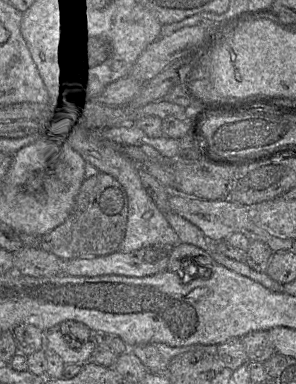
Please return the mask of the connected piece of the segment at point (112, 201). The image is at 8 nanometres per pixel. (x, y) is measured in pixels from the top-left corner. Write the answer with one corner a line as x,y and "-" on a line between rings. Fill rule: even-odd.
99,172
85,178
67,219
40,236
40,248
62,260
92,258
118,251
125,236
128,199
122,185
110,174

